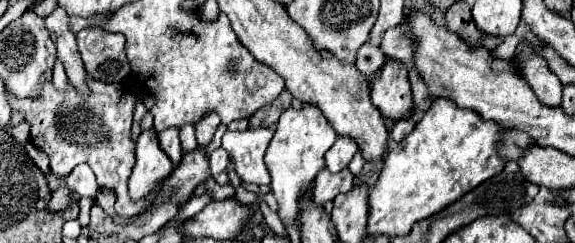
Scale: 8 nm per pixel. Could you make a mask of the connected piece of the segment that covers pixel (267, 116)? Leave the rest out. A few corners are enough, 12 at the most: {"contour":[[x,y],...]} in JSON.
{"contour":[[285,89],[273,103],[249,117],[249,127],[275,127],[279,115],[291,105]]}

